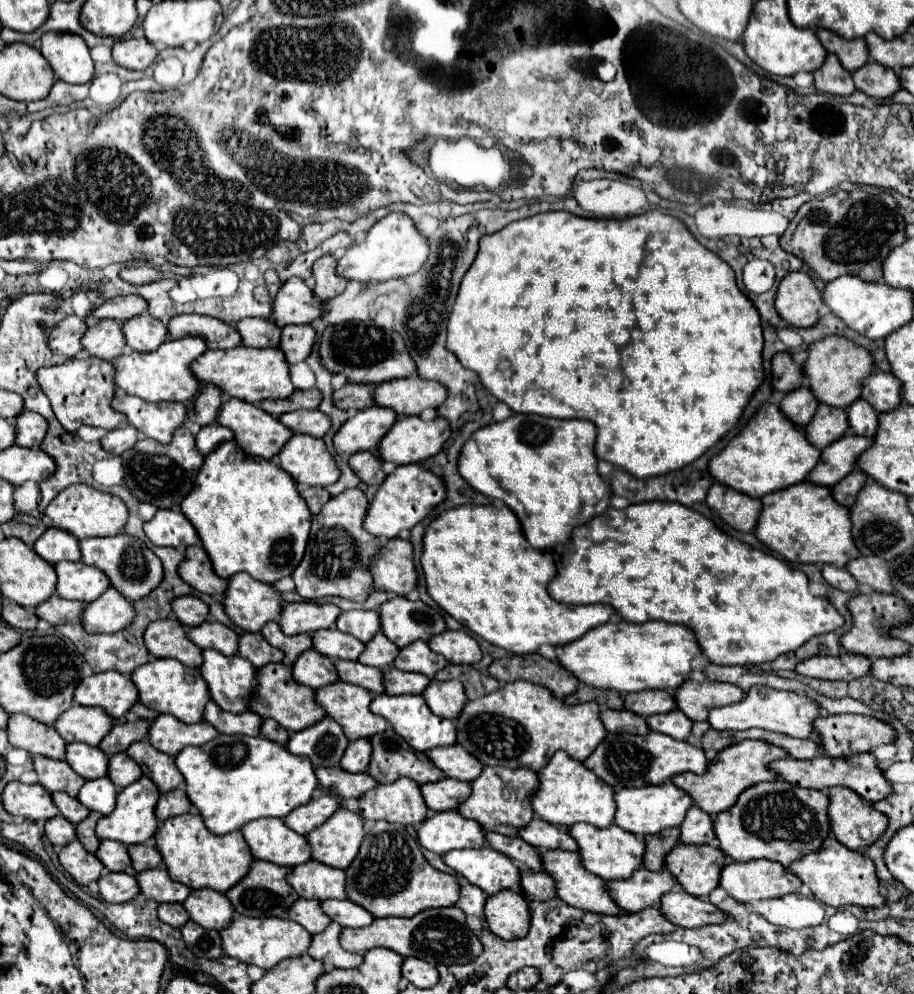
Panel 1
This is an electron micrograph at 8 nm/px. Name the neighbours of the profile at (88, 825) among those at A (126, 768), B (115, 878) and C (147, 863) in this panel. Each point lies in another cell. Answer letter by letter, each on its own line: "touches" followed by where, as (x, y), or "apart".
A: apart
B: apart
C: apart

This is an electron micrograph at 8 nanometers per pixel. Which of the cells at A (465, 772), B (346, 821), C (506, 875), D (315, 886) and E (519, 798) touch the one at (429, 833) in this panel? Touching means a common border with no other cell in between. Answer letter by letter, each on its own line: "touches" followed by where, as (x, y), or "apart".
A: apart
B: apart
C: touches (464, 848)
D: apart
E: touches (472, 819)

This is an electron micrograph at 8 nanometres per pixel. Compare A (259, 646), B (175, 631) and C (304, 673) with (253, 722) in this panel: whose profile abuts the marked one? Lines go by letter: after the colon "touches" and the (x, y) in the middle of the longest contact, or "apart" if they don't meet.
A: apart
B: apart
C: apart

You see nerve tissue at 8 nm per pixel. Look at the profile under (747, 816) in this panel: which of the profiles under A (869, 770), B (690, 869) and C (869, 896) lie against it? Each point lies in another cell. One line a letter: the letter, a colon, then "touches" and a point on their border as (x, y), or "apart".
A: touches (802, 786)
B: touches (722, 851)
C: touches (810, 852)

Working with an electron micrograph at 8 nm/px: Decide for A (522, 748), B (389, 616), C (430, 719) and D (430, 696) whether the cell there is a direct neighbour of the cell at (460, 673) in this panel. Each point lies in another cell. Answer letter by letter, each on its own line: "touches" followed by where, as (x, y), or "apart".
A: touches (488, 694)
B: apart
C: apart
D: touches (458, 681)

